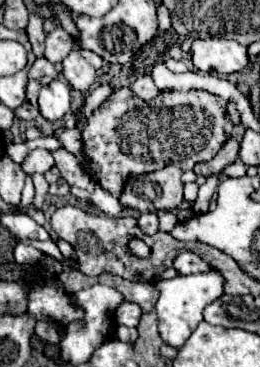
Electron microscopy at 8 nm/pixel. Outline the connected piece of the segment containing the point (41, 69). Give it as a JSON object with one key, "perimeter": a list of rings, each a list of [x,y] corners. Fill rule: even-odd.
{"perimeter":[[[37,58],[31,68],[29,68],[29,78],[35,78],[39,80],[41,76],[57,76],[53,64],[47,60],[47,58]]]}

